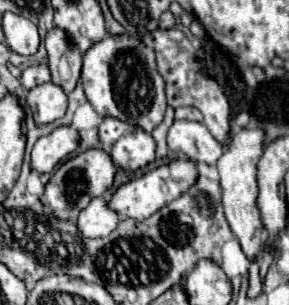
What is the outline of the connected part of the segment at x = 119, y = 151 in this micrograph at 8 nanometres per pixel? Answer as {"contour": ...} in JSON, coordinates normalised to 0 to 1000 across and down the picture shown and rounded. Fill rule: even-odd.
{"contour":[[[398,387],[356,393],[343,413],[343,466],[419,557],[467,564],[536,525],[536,459],[522,439]]]}

